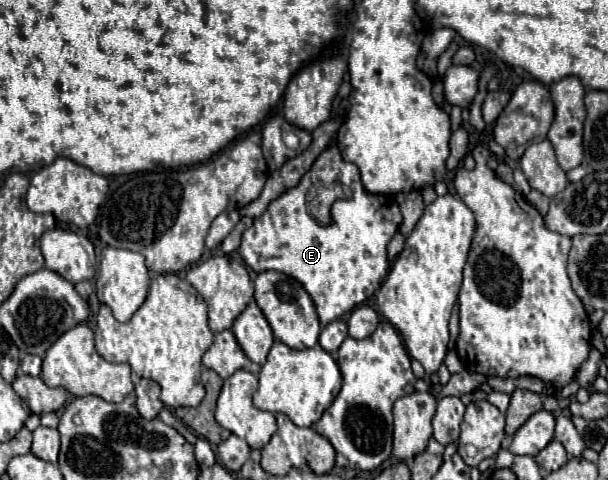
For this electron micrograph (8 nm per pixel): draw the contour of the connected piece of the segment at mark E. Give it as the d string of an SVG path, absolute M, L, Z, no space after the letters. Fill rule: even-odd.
M331 144L315 160L315 164L305 174L305 178L299 182L299 186L287 190L275 202L271 202L271 206L253 222L253 226L243 232L239 254L245 260L245 264L251 266L255 272L279 270L279 272L289 274L291 278L299 280L305 286L305 290L309 292L309 296L313 298L313 302L315 302L319 322L329 324L329 322L337 320L339 316L351 312L355 306L359 306L361 302L365 302L367 298L371 298L379 290L381 282L385 280L385 276L389 272L387 244L393 238L393 234L399 230L399 226L401 226L401 212L399 212L399 206L397 206L395 198L385 196L385 194L365 192L363 186L361 186L361 180L359 180L357 166L349 164L349 162L343 162L343 158L339 154L339 148L335 144ZM319 182L323 182L323 184L341 182L341 184L349 186L351 192L353 192L347 200L337 200L333 204L331 224L327 224L327 226L319 224L307 212L307 186L315 186Z

